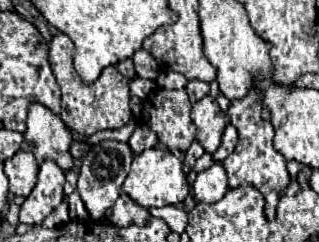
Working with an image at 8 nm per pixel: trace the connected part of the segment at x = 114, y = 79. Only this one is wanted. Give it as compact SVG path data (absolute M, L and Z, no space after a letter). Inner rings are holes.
M65 34L53 36L49 44L49 62L57 84L61 86L61 120L67 128L75 130L81 136L93 136L99 130L117 130L131 122L129 80L123 74L119 74L115 66L107 66L93 84L83 84L83 80L73 68L73 42Z

